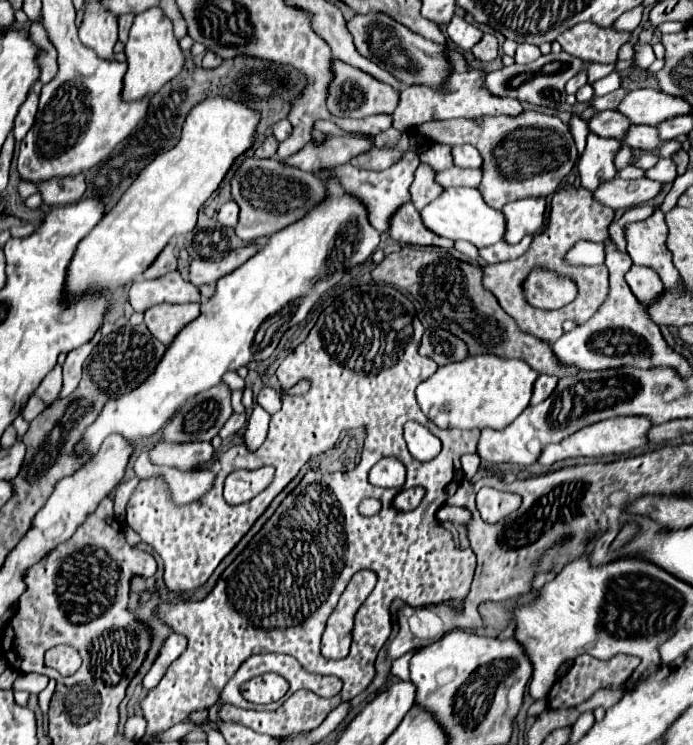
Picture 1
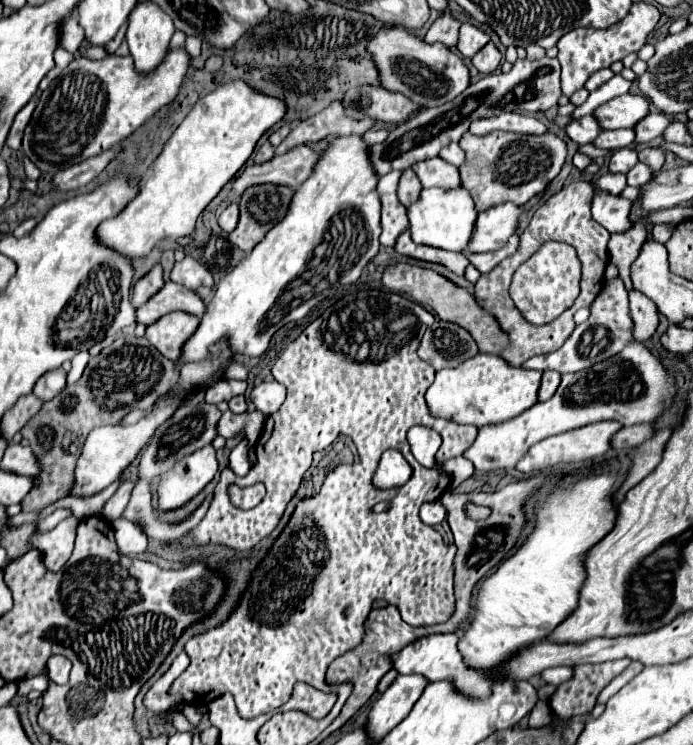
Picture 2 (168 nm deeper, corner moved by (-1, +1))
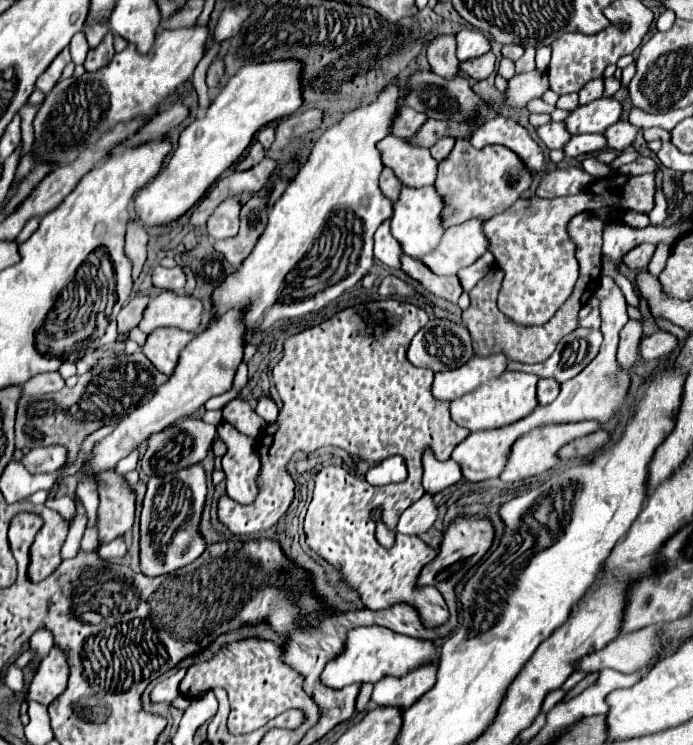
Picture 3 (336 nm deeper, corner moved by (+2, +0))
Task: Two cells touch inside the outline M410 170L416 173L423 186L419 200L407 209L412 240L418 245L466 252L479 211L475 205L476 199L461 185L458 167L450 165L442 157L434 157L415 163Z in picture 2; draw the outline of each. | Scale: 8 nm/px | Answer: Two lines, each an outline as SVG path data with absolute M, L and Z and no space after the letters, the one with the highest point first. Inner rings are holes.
M442 157L415 163L411 169L421 182L423 189L438 187L439 189L459 188L462 184L458 167L450 165Z
M464 186L452 189L432 187L423 189L419 200L407 209L411 237L418 245L434 246L438 249L466 252L475 230L478 217L476 199Z

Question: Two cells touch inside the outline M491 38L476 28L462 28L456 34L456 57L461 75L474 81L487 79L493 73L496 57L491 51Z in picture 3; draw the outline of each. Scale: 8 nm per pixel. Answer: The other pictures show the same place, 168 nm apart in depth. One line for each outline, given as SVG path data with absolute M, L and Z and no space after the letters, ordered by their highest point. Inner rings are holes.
M462 28L456 34L456 57L459 62L485 55L491 48L491 38L476 28Z
M490 50L485 55L476 59L469 59L465 62L460 62L458 69L461 75L474 81L482 81L487 79L493 73L496 64L496 57Z

